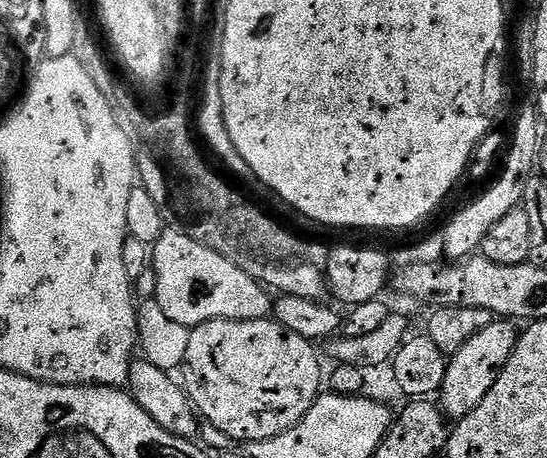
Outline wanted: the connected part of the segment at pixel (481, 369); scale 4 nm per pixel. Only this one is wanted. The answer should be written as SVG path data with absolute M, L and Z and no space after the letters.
M491 320L448 359L449 367L439 391L439 405L446 419L460 420L467 417L475 412L483 396L487 396L517 343L519 330L513 326L516 325L509 320Z

